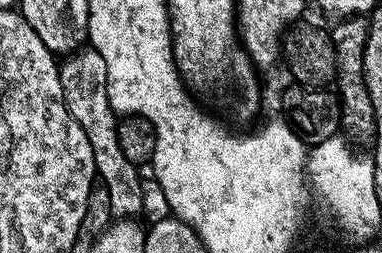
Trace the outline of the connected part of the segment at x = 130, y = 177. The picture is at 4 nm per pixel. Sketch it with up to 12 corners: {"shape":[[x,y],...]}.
{"shape":[[95,50],[64,56],[65,104],[91,141],[114,216],[140,216],[138,164],[119,149],[107,101],[107,61]]}

